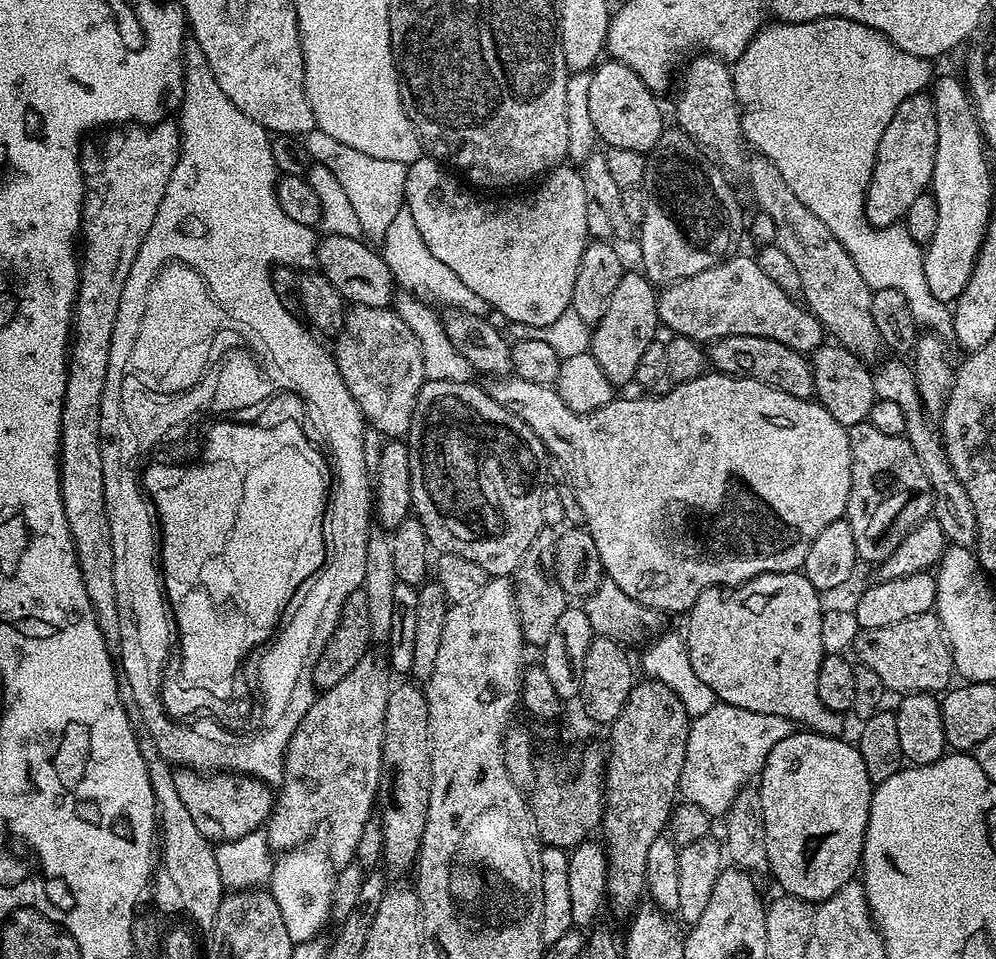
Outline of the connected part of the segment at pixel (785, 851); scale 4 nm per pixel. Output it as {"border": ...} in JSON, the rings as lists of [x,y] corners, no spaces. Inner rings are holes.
{"border":[[[793,730],[789,736],[782,738],[774,750],[770,750],[770,758],[766,758],[762,771],[758,777],[760,790],[760,805],[762,806],[762,818],[766,818],[766,854],[768,855],[768,872],[770,876],[780,883],[781,893],[796,896],[798,899],[809,902],[819,902],[838,894],[846,882],[850,882],[857,875],[860,868],[860,859],[864,849],[866,838],[866,826],[870,818],[870,806],[872,805],[872,789],[874,787],[870,774],[866,774],[866,762],[862,762],[862,754],[855,743],[847,744],[840,736],[823,736],[821,732],[811,730]]]}

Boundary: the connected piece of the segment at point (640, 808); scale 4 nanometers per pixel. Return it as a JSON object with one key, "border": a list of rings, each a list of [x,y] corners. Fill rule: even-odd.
{"border":[[[647,678],[633,683],[630,694],[626,698],[626,706],[622,706],[622,714],[612,721],[606,743],[606,763],[604,766],[604,848],[608,851],[608,891],[606,904],[613,908],[618,915],[627,917],[635,913],[639,898],[645,893],[646,885],[646,853],[654,838],[658,838],[669,827],[674,805],[678,800],[680,775],[686,762],[686,746],[688,745],[688,729],[690,717],[682,706],[678,694],[657,680]]]}

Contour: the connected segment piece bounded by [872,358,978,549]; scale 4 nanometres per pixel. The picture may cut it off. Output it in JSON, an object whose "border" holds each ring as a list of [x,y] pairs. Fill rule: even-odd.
{"border":[[[892,359],[896,360],[888,360],[885,364],[877,363],[875,365],[877,368],[874,368],[872,372],[876,398],[898,402],[898,406],[902,406],[902,414],[906,414],[904,435],[908,437],[910,446],[914,446],[914,454],[918,454],[918,462],[922,462],[922,470],[926,470],[928,487],[932,489],[932,516],[938,522],[938,526],[942,526],[942,534],[948,539],[949,545],[975,549],[978,538],[978,522],[974,514],[974,502],[970,502],[970,494],[966,494],[966,486],[962,486],[962,482],[958,482],[958,474],[954,474],[954,470],[950,466],[937,425],[924,411],[924,403],[918,394],[916,385],[916,373],[913,372],[911,363],[903,364],[900,361],[903,359]]]}

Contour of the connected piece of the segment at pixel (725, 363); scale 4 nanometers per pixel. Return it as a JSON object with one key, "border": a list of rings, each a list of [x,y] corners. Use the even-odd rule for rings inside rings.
{"border":[[[734,334],[726,338],[718,338],[707,345],[706,351],[711,367],[723,372],[725,376],[744,376],[747,380],[757,380],[771,388],[782,390],[794,398],[813,399],[816,390],[816,379],[812,373],[811,359],[798,350],[790,350],[790,346],[782,346],[782,342],[774,342],[774,338],[758,338],[754,334]]]}

